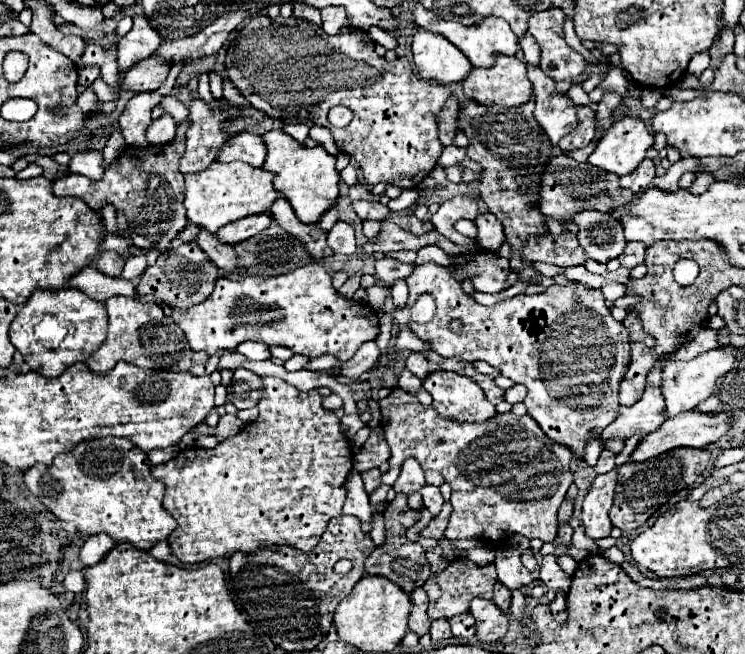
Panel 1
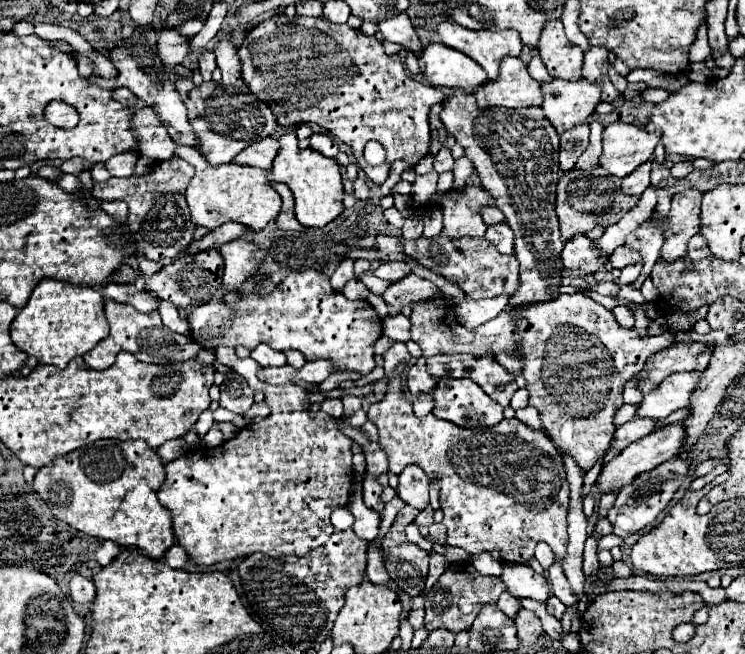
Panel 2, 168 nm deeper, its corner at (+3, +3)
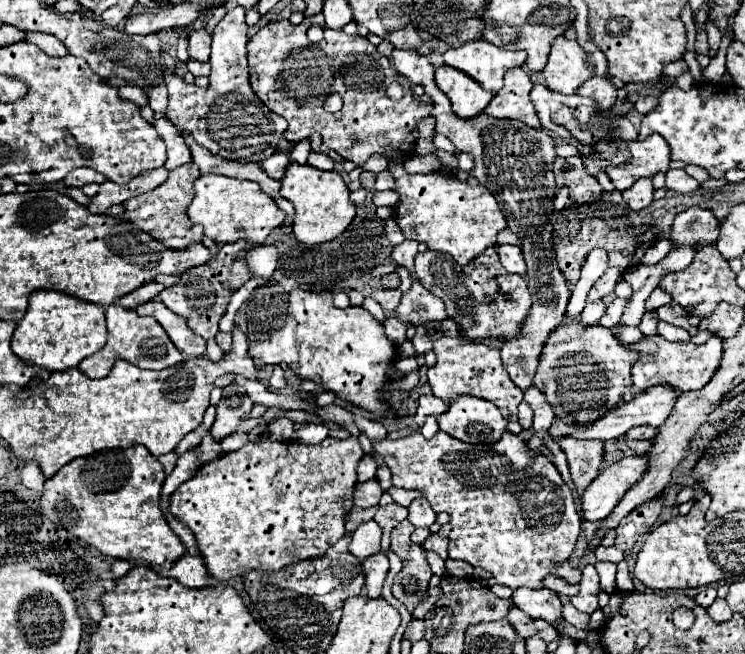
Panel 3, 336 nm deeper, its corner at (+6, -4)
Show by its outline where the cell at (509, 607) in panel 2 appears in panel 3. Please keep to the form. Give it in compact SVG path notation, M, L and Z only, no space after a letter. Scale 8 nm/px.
M511 608L507 612L507 620L509 624L515 628L515 632L521 636L521 638L529 638L533 636L537 630L535 630L535 624L533 624L533 618L531 616L525 616L519 608Z

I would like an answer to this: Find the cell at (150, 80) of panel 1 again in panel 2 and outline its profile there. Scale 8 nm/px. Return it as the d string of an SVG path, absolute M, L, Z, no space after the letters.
M160 31L158 33L158 55L166 69L182 63L184 57L190 53L190 37L182 35L180 31Z

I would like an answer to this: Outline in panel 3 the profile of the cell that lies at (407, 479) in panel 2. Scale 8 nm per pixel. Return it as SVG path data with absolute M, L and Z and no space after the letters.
M415 498L409 504L409 520L417 526L417 528L429 528L435 522L435 512L429 506L429 502L425 498Z

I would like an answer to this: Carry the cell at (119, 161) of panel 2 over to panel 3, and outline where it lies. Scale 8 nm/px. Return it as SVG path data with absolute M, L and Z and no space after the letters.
M75 168L73 172L69 172L67 176L65 176L65 186L77 186L77 188L81 188L81 186L85 186L85 184L89 184L89 182L105 182L107 178L101 174L101 172L97 172L97 170L93 170L93 168Z

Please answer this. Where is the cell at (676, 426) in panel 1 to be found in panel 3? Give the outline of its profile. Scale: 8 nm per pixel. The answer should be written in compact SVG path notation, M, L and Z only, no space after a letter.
M627 456L605 468L581 494L581 512L585 520L597 522L611 514L625 492L635 486L649 466L649 456Z

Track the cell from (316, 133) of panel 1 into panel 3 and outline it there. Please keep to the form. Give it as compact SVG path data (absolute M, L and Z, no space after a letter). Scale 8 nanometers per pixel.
M311 152L307 162L317 166L317 168L321 168L321 170L333 170L333 160L327 154L323 154L323 152Z

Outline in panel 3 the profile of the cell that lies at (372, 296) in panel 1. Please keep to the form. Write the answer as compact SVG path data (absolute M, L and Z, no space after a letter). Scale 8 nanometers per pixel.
M415 280L413 286L403 294L399 306L395 308L395 314L401 322L413 326L447 318L441 300L433 296L433 292L429 292L419 280Z

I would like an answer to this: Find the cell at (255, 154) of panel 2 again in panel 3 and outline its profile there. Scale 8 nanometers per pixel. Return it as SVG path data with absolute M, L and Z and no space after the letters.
M275 152L275 154L271 154L269 158L261 160L259 166L267 172L267 176L271 176L271 178L275 178L275 180L281 180L281 176L283 176L283 172L285 172L285 168L287 168L289 162L291 162L291 156L289 156L289 154L285 154L285 152Z

